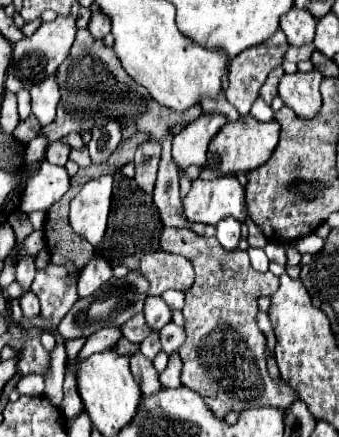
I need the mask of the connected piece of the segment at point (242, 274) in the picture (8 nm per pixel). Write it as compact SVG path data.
M163 228L159 236L159 248L165 252L181 254L187 256L193 266L195 266L195 284L191 290L185 292L185 344L179 348L179 356L183 360L183 370L181 370L181 384L199 392L207 406L213 410L217 418L225 418L227 412L235 410L241 412L245 408L261 408L261 406L275 406L275 408L287 408L297 396L283 384L275 384L265 366L265 336L255 324L255 314L257 314L257 298L267 294L271 296L275 288L279 288L279 278L273 276L271 272L259 274L251 268L249 256L243 250L235 252L223 252L219 248L219 242L215 238L201 238L189 228Z

